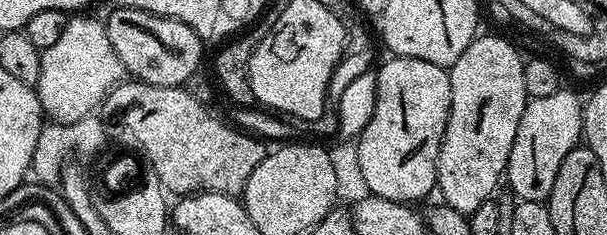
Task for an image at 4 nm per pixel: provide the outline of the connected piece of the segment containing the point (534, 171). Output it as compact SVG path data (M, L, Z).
M569 88L552 92L552 96L527 101L516 128L516 140L512 140L512 152L504 175L521 201L545 203L549 199L552 184L556 184L556 172L560 172L560 164L564 164L564 156L568 156L583 137L583 109L583 99L578 99Z

